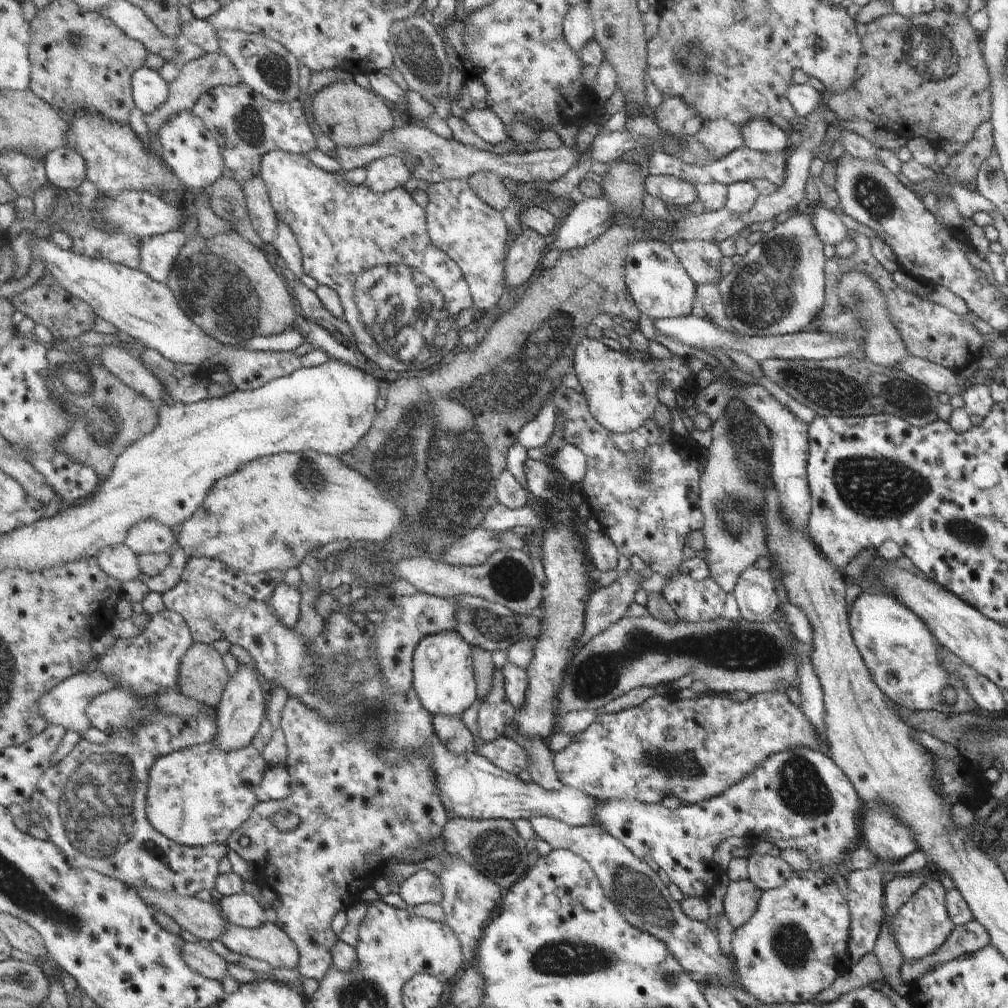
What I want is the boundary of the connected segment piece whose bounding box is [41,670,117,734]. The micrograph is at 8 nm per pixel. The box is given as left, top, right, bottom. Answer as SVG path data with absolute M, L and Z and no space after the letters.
M95 670L95 672L81 671L65 682L61 682L59 686L55 686L51 694L45 694L45 698L41 700L41 714L45 714L45 718L49 720L51 725L61 725L67 730L74 730L83 734L93 728L89 714L87 714L89 702L93 698L97 698L99 694L113 690L116 686L117 680L109 680L109 676L105 676L101 670Z

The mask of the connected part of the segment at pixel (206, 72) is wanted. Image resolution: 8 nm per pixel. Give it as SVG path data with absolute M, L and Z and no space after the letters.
M205 53L198 59L193 59L181 65L181 74L179 78L169 85L169 90L171 92L171 98L167 100L165 106L161 106L155 114L144 115L144 122L153 134L159 135L159 130L161 126L171 118L171 116L177 116L179 112L183 110L192 110L203 94L207 94L213 88L218 86L237 86L241 84L243 78L241 76L240 70L237 68L231 59L224 53Z

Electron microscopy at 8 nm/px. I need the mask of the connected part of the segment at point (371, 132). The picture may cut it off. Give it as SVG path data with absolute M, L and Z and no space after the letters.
M337 82L324 87L313 99L313 117L320 130L338 146L377 144L385 133L395 128L392 105L372 89L366 90L351 82Z

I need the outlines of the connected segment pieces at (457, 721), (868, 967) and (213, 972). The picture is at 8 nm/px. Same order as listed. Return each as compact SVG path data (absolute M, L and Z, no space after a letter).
M433 715L431 721L437 738L449 750L449 753L464 756L476 750L475 736L463 724L462 716Z
M866 953L858 959L858 962L849 964L849 972L841 974L833 980L832 986L821 990L809 1002L801 1003L829 1003L841 994L846 994L852 989L868 986L873 981L882 980L882 972L873 953Z
M186 942L182 956L198 974L225 983L228 978L228 963L225 958L213 952L210 948L203 948L199 943Z

